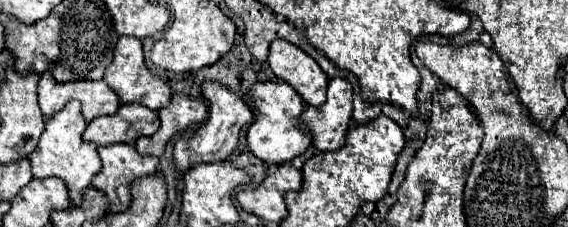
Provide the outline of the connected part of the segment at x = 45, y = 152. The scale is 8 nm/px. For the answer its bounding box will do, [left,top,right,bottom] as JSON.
[29,102,101,206]

